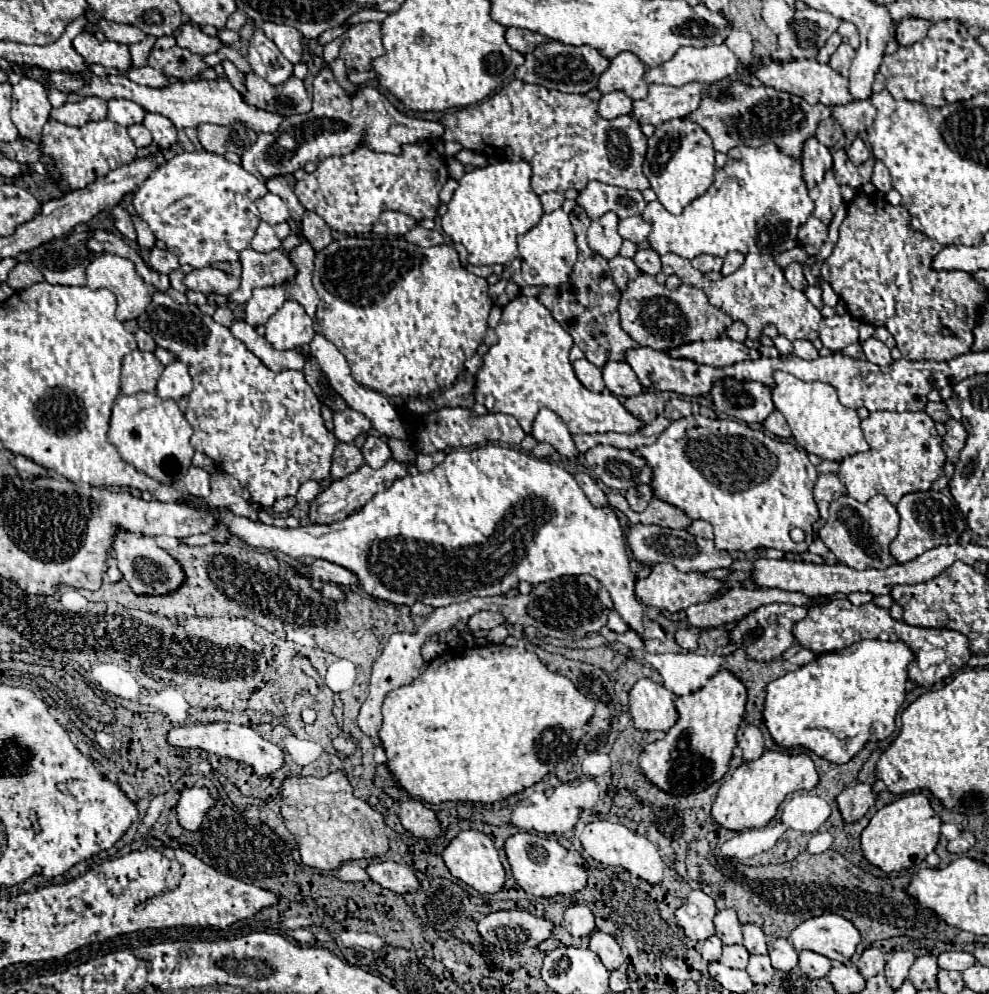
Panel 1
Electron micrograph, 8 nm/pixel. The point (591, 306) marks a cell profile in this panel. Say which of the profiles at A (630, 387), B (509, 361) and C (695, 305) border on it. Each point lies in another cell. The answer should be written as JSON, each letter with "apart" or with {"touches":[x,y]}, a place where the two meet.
{"A":{"touches":[612,359]},"B":{"touches":[555,320]},"C":{"touches":[621,324]}}

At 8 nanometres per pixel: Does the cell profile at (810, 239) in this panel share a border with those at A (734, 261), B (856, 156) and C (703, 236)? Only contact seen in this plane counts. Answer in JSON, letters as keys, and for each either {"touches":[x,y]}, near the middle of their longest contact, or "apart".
{"A":"apart","B":"apart","C":{"touches":[801,226]}}

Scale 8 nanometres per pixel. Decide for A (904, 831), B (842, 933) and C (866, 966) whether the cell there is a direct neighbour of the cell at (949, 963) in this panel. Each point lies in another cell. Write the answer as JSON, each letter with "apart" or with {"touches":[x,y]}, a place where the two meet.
{"A":"apart","B":"apart","C":"apart"}

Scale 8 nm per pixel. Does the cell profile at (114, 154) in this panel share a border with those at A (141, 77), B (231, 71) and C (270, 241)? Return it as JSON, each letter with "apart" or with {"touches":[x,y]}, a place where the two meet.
{"A":"apart","B":"apart","C":"apart"}

